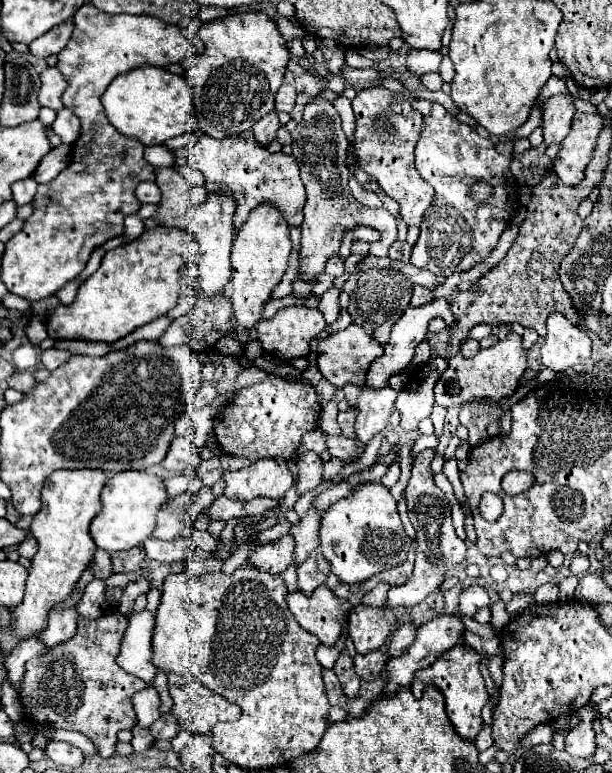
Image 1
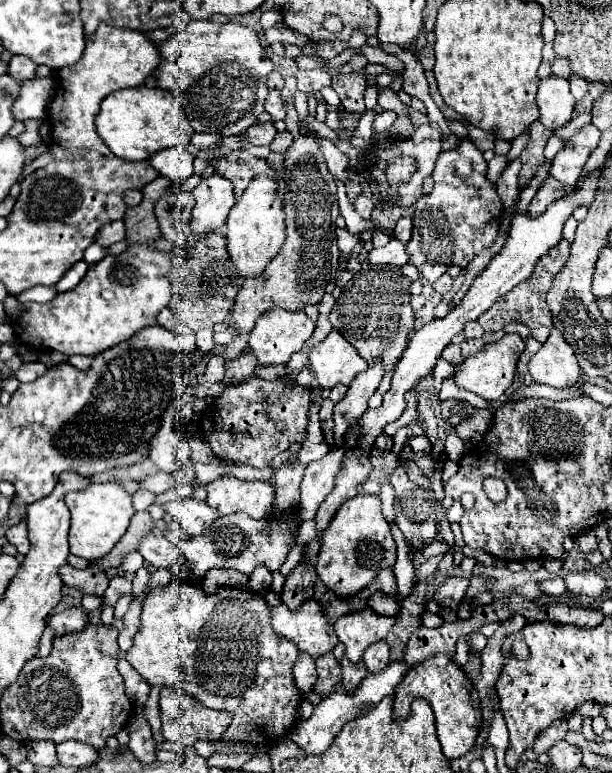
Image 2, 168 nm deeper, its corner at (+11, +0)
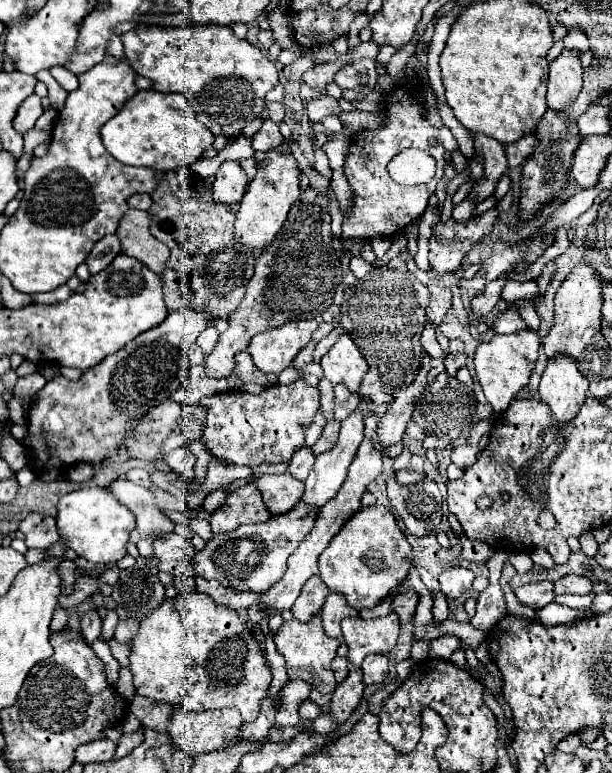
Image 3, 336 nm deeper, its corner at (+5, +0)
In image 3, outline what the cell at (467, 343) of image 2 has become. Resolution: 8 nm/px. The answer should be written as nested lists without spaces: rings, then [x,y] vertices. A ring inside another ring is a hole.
[[[458,353],[447,355],[444,360],[445,370],[451,376],[456,376],[457,371],[466,364],[466,355]]]

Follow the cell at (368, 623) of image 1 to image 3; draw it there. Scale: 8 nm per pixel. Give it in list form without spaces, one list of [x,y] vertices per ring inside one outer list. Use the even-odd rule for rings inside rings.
[[[394,611],[376,619],[348,617],[342,621],[342,635],[348,645],[348,659],[352,665],[360,665],[370,653],[388,653],[396,645],[398,633],[400,619]]]

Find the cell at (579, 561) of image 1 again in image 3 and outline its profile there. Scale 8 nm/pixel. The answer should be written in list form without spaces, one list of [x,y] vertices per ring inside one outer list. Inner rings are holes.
[[[534,549],[534,553],[530,555],[532,557],[532,561],[536,563],[536,565],[540,565],[540,567],[544,567],[544,569],[552,569],[556,563],[554,563],[554,559],[550,557],[550,553],[546,551],[546,549]]]

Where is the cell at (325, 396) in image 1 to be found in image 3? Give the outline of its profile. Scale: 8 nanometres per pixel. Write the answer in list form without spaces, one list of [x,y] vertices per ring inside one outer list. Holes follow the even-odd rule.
[[[302,447],[298,449],[298,453],[294,453],[294,457],[290,459],[290,467],[288,467],[288,473],[292,477],[298,477],[300,481],[306,481],[312,465],[316,461],[316,455],[312,451],[312,447]]]

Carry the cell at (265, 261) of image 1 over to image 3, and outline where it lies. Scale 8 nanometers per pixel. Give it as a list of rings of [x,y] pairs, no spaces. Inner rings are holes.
[[[276,151],[266,153],[264,163],[260,163],[256,177],[252,179],[240,201],[240,209],[236,213],[236,223],[234,223],[234,237],[250,251],[262,253],[262,249],[266,249],[266,245],[270,245],[270,241],[274,241],[274,237],[282,229],[290,207],[300,195],[298,175],[300,169],[292,155],[280,155]]]

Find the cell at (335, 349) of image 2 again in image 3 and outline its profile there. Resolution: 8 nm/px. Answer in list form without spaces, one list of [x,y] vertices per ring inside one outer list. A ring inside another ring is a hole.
[[[348,333],[340,335],[340,339],[320,359],[320,365],[324,369],[324,377],[332,385],[344,383],[352,393],[358,393],[360,381],[368,371],[366,359],[362,357],[354,341],[348,337]]]

